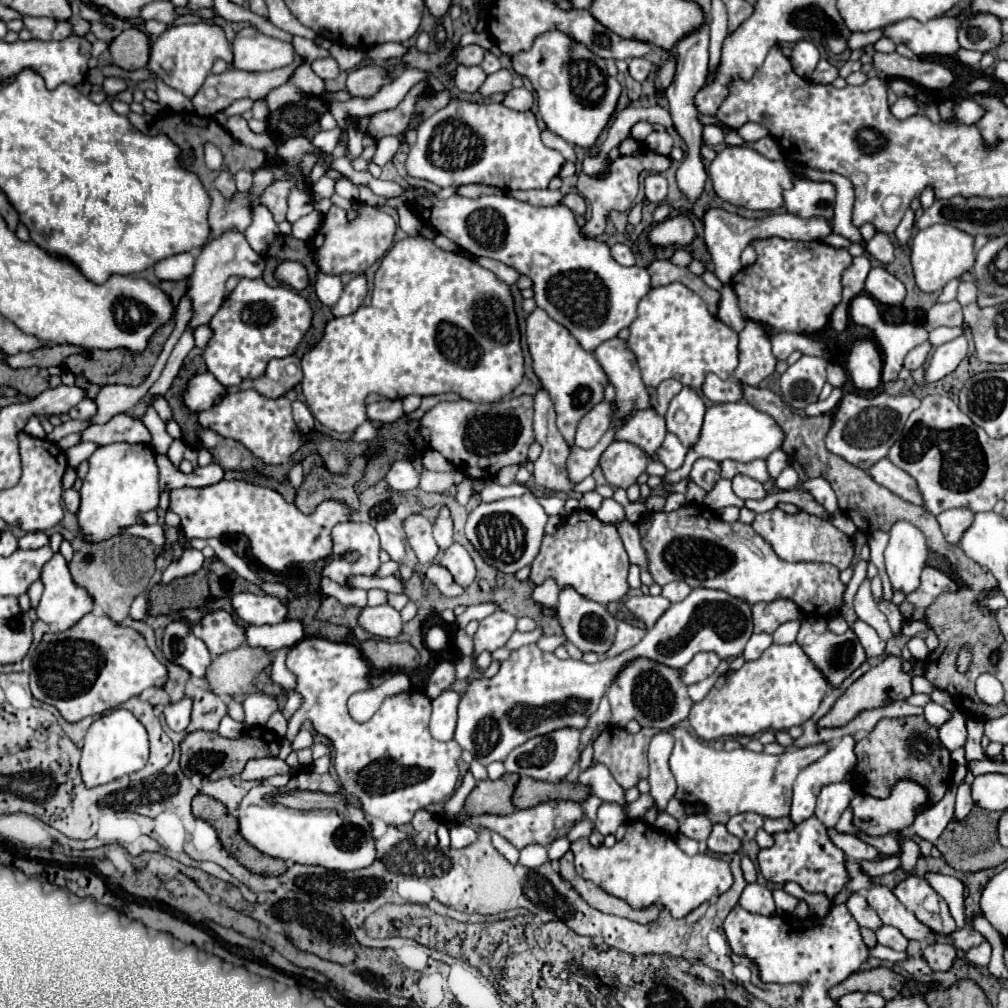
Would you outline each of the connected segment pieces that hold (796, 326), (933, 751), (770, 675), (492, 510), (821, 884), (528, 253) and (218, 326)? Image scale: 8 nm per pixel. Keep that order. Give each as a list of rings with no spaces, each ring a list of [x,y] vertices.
[[[778,236],[752,240],[750,246],[758,254],[756,262],[742,268],[730,282],[744,318],[762,324],[770,332],[808,336],[822,330],[842,300],[842,274],[852,266],[850,252],[824,242],[784,240]]]
[[[924,716],[880,720],[876,728],[856,744],[856,756],[858,764],[852,784],[858,792],[876,798],[886,798],[892,782],[898,782],[900,778],[912,778],[928,786],[928,790],[932,790],[932,802],[938,802],[946,794],[954,772],[950,750],[946,750],[940,742],[938,728],[928,724]]]
[[[798,642],[792,644],[772,644],[756,662],[746,662],[740,670],[728,672],[716,680],[708,696],[692,706],[688,716],[690,726],[702,740],[718,740],[718,738],[740,738],[740,736],[756,736],[764,730],[788,730],[790,726],[802,726],[820,706],[824,694],[830,690],[830,682],[822,674],[822,670],[806,656]]]
[[[524,494],[520,498],[504,498],[496,502],[478,504],[466,522],[466,538],[476,548],[486,564],[504,574],[514,574],[516,570],[530,566],[540,550],[540,542],[544,538],[544,528],[548,522],[548,514],[538,504],[532,494]]]
[[[816,816],[796,824],[796,828],[790,832],[774,834],[774,846],[760,850],[758,864],[764,878],[774,884],[786,884],[792,880],[804,890],[824,892],[828,898],[834,898],[846,884],[844,852],[832,844],[828,830]]]
[[[508,194],[484,196],[478,200],[470,200],[462,196],[450,196],[446,200],[438,200],[430,196],[430,198],[418,198],[418,208],[420,204],[430,204],[430,210],[426,210],[428,212],[426,222],[434,230],[450,238],[458,248],[470,252],[474,258],[488,256],[528,276],[532,280],[536,304],[542,310],[546,310],[552,320],[568,328],[568,332],[588,352],[594,352],[602,342],[618,336],[622,328],[628,328],[636,318],[636,306],[640,298],[650,290],[650,276],[646,268],[618,264],[610,254],[610,246],[602,240],[588,238],[578,226],[574,212],[564,204],[536,208]]]
[[[240,278],[238,286],[226,296],[220,310],[210,320],[212,338],[204,348],[208,370],[224,386],[240,386],[244,380],[262,378],[266,366],[274,358],[294,354],[312,322],[308,302],[292,288],[268,286],[262,278]]]

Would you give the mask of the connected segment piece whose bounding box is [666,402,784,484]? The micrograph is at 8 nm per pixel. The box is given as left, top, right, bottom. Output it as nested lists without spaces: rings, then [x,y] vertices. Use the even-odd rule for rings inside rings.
[[[736,402],[736,404],[712,404],[706,410],[702,432],[698,440],[688,448],[684,464],[676,472],[666,474],[666,482],[676,484],[684,478],[688,478],[694,462],[698,458],[710,458],[716,462],[722,460],[736,460],[736,462],[750,462],[756,458],[766,458],[772,450],[780,448],[784,436],[780,426],[764,412],[758,412],[748,402]]]

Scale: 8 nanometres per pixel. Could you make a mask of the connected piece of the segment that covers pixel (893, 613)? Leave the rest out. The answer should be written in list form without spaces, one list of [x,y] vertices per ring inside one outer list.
[[[880,600],[880,602],[878,602],[878,610],[886,614],[886,618],[888,618],[890,626],[892,626],[894,636],[898,636],[898,634],[900,634],[900,630],[902,630],[902,624],[904,624],[904,616],[900,614],[898,606],[896,606],[896,604],[892,604],[892,602]]]

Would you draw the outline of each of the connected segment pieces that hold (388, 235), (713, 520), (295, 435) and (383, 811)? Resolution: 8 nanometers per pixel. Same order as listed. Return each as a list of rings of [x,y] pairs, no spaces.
[[[354,202],[354,210],[356,210],[356,218],[348,220],[344,208],[332,206],[324,214],[322,226],[312,240],[318,268],[324,270],[326,274],[360,274],[368,268],[368,262],[380,260],[394,242],[396,222],[390,214],[360,202]]]
[[[682,506],[674,512],[658,512],[654,514],[654,524],[648,530],[648,536],[642,540],[642,546],[650,560],[650,574],[654,576],[656,584],[664,586],[672,580],[682,580],[692,588],[704,586],[704,588],[716,588],[724,590],[736,598],[746,600],[748,604],[758,602],[774,602],[778,598],[788,598],[798,604],[798,608],[808,618],[832,618],[840,614],[840,608],[844,606],[844,592],[846,584],[840,580],[840,572],[832,564],[816,564],[816,562],[786,562],[776,556],[772,546],[760,536],[754,534],[754,528],[750,524],[734,522],[726,524],[718,520],[708,508],[704,506]]]
[[[242,390],[238,394],[228,394],[220,404],[212,406],[210,410],[204,410],[198,414],[198,420],[202,428],[210,428],[218,432],[220,436],[234,438],[242,442],[252,454],[262,458],[268,464],[284,464],[290,460],[290,456],[300,446],[300,432],[296,432],[296,422],[292,418],[292,406],[288,398],[270,400],[256,390]]]
[[[304,638],[304,640],[300,640],[296,646],[292,646],[292,650],[288,652],[288,656],[286,656],[286,666],[288,666],[288,670],[296,676],[296,688],[294,688],[294,692],[298,692],[298,694],[302,696],[302,706],[300,706],[300,708],[294,712],[294,716],[290,718],[290,722],[288,722],[288,732],[292,734],[292,732],[300,730],[300,722],[304,722],[304,718],[306,718],[306,720],[312,722],[312,726],[314,726],[314,730],[316,730],[318,734],[324,734],[324,736],[332,742],[334,752],[336,752],[336,754],[334,754],[334,768],[336,768],[336,774],[338,774],[338,782],[340,782],[340,786],[344,788],[344,792],[346,792],[348,796],[354,796],[354,798],[362,804],[362,810],[364,810],[368,816],[382,818],[386,824],[392,824],[392,826],[410,824],[410,820],[412,820],[412,816],[414,816],[416,810],[426,808],[428,804],[444,802],[446,798],[450,798],[450,796],[454,794],[456,784],[458,784],[458,780],[460,780],[458,760],[460,760],[460,756],[462,756],[462,748],[460,748],[458,742],[440,742],[440,740],[434,740],[434,738],[430,736],[430,732],[428,732],[428,722],[430,722],[430,714],[432,714],[432,700],[430,700],[426,694],[422,694],[422,692],[400,692],[400,694],[396,694],[396,696],[388,696],[388,698],[382,702],[382,706],[378,708],[378,712],[376,712],[366,724],[358,724],[358,722],[354,722],[354,720],[350,718],[348,708],[346,708],[346,702],[348,702],[348,698],[350,698],[354,692],[368,690],[370,667],[366,660],[360,656],[360,650],[358,650],[356,646],[352,646],[352,644],[336,644],[336,642],[328,642],[328,640],[322,640],[322,638]]]

